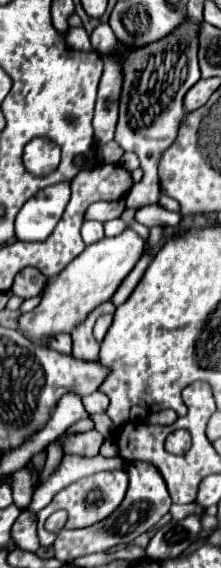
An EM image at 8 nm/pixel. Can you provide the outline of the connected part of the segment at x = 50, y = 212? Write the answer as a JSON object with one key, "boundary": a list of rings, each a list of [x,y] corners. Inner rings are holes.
{"boundary":[[[70,183],[50,185],[24,203],[16,217],[16,239],[44,241],[54,231],[70,201]]]}

